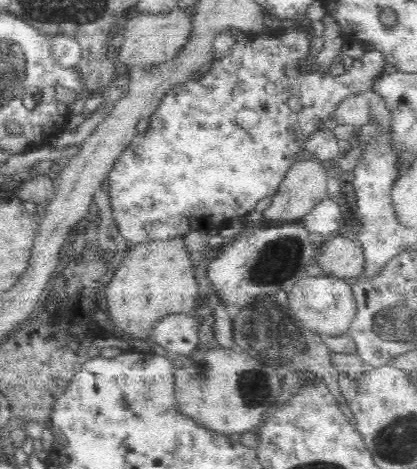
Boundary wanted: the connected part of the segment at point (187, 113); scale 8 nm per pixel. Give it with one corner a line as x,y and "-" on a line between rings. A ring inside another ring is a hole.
286,28
284,34
280,38
266,38
259,36
254,40
250,39
250,35
242,36
229,48
229,53
214,60
212,68
198,80
191,79
187,83
175,84
171,91
159,102
154,114
149,116
149,126
144,133
137,134
128,148
120,155
112,170
109,172
106,180
109,184
107,192
112,214
116,221
120,235
122,235
130,244
130,246
147,243
150,241
166,240
174,238
178,235
186,235
190,230
204,230
205,232
214,229
220,229
220,224
224,220
232,220
236,216
244,217
252,210
262,198
273,195
284,180
289,168
295,161
304,155
302,146
308,140
308,136
317,131
318,126
330,118
332,112
338,108
344,98
356,94
368,94
372,88
376,76
384,70
386,59
381,52
377,50
364,53
360,59
356,59
353,66
344,74
333,76
328,72
310,72
302,71
301,63
312,61
313,56
310,53
312,34
300,28

